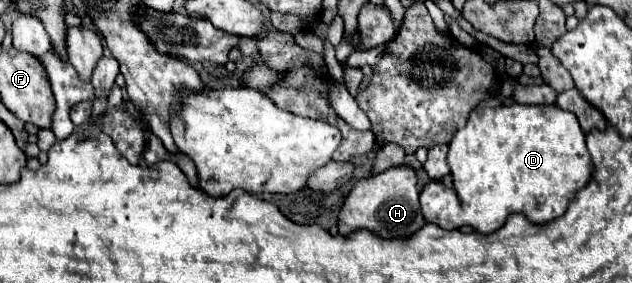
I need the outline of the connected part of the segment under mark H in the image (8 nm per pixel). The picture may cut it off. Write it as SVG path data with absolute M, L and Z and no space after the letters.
M397 165L383 173L361 179L353 185L339 211L339 233L349 235L355 229L369 229L379 237L407 237L421 229L425 219L419 209L417 175L411 165Z

